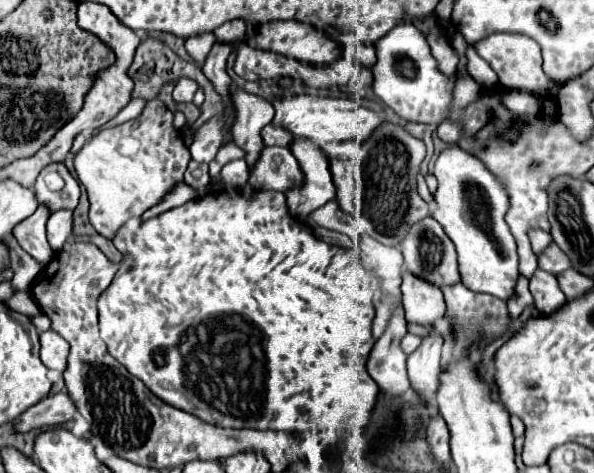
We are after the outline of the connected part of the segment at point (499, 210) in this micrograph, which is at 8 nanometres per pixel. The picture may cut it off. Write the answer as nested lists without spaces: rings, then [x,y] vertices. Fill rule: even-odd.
[[[448,147],[440,153],[434,165],[434,177],[438,179],[438,191],[434,195],[436,211],[432,213],[432,217],[444,227],[446,235],[456,245],[462,283],[476,293],[488,293],[508,301],[516,293],[514,287],[518,283],[520,273],[516,241],[504,221],[504,215],[508,211],[508,195],[504,187],[496,181],[496,177],[486,169],[486,165],[478,157],[466,153],[460,147]],[[468,187],[476,187],[482,193],[488,225],[480,225],[476,221],[476,209],[464,203]]]

